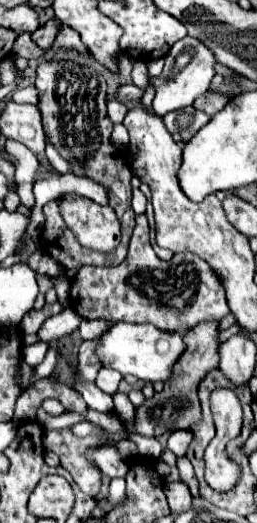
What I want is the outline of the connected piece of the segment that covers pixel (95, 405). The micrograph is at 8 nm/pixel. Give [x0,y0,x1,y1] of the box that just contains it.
[73,378,113,412]

